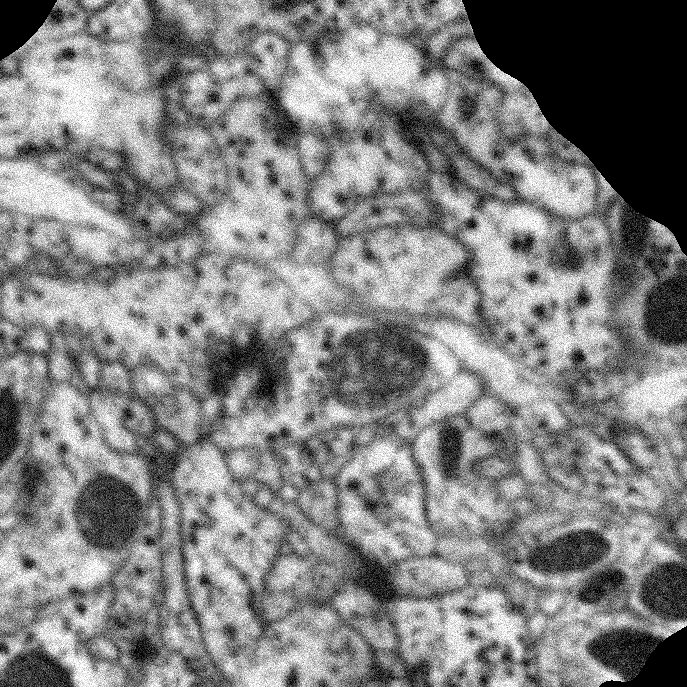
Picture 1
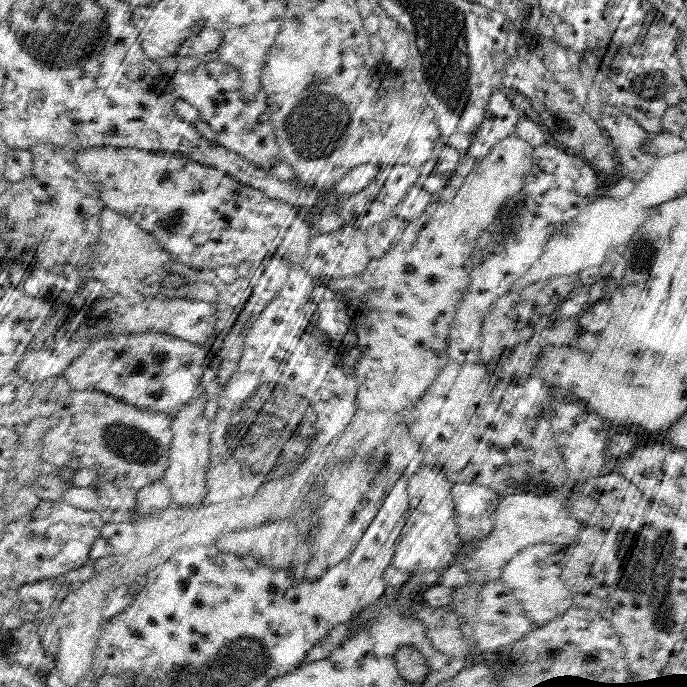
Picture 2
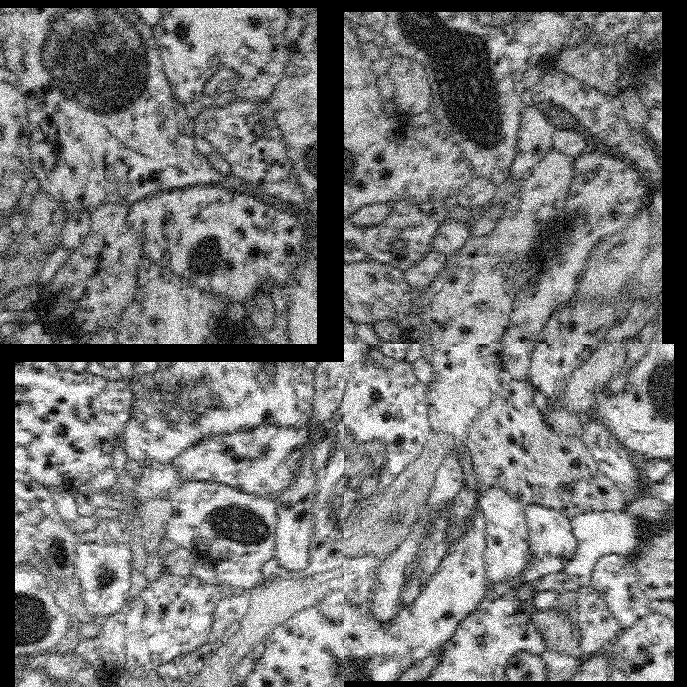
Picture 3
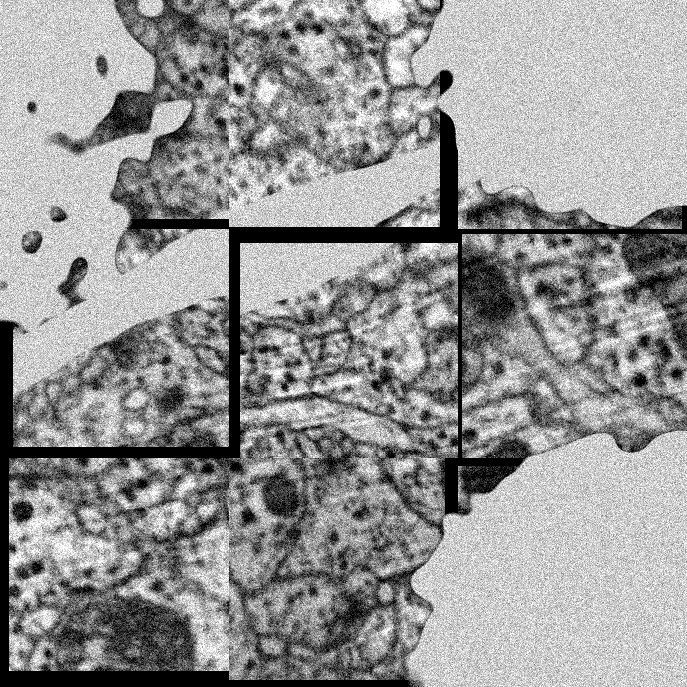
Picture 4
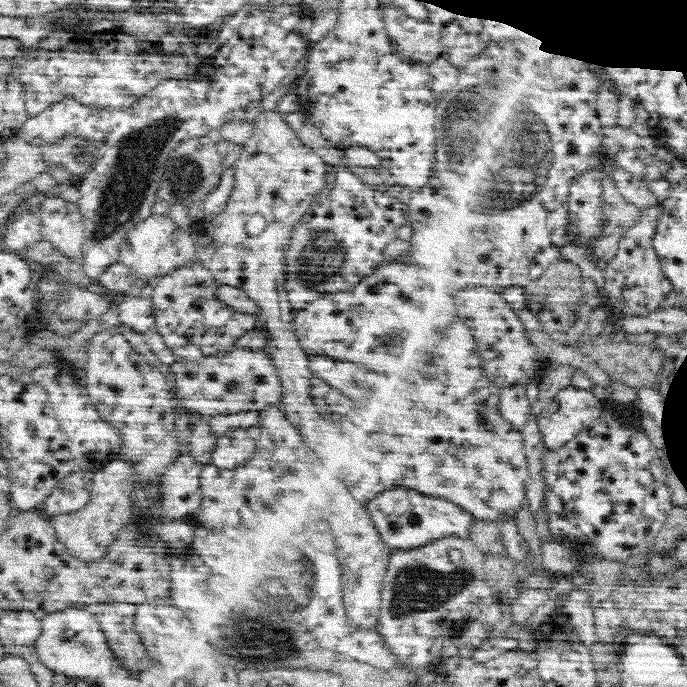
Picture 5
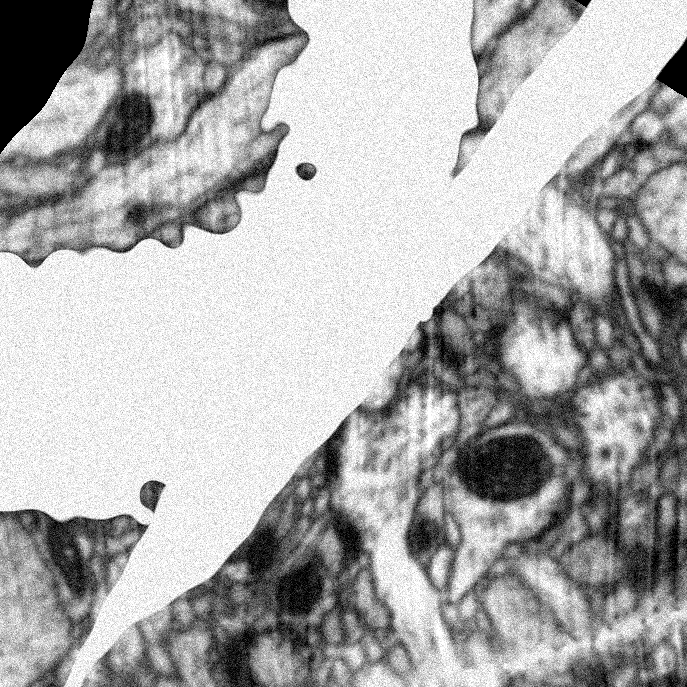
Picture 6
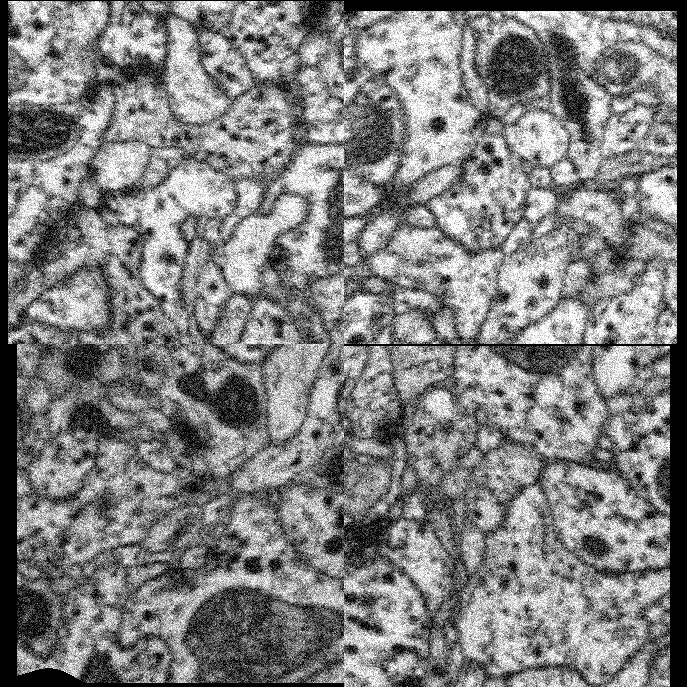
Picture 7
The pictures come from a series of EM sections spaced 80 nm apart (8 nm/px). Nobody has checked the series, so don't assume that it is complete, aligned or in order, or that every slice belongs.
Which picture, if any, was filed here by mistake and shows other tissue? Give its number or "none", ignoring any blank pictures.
6

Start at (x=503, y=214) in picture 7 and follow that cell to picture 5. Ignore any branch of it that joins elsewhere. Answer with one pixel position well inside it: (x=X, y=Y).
(x=188, y=314)

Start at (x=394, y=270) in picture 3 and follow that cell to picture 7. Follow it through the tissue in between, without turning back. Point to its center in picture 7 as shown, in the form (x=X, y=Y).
(x=425, y=260)

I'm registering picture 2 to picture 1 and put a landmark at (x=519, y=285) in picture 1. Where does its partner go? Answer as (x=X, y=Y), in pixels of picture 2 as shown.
(x=246, y=600)

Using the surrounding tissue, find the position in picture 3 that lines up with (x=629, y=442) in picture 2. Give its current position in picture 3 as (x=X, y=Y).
(x=668, y=468)

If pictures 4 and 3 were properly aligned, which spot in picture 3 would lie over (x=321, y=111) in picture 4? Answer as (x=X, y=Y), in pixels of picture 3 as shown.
(x=512, y=439)

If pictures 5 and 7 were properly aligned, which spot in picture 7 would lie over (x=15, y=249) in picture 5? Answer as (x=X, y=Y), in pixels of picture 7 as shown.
(x=663, y=162)

